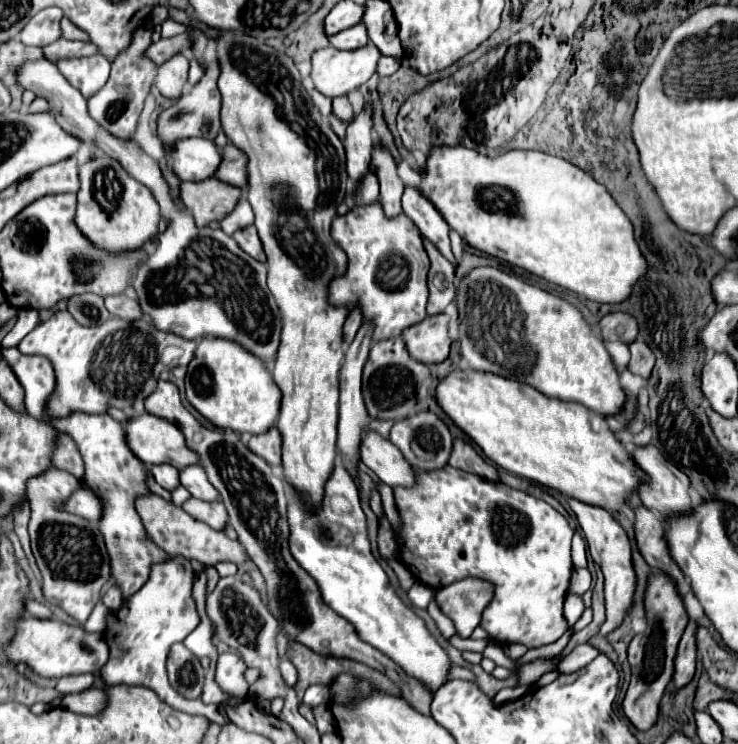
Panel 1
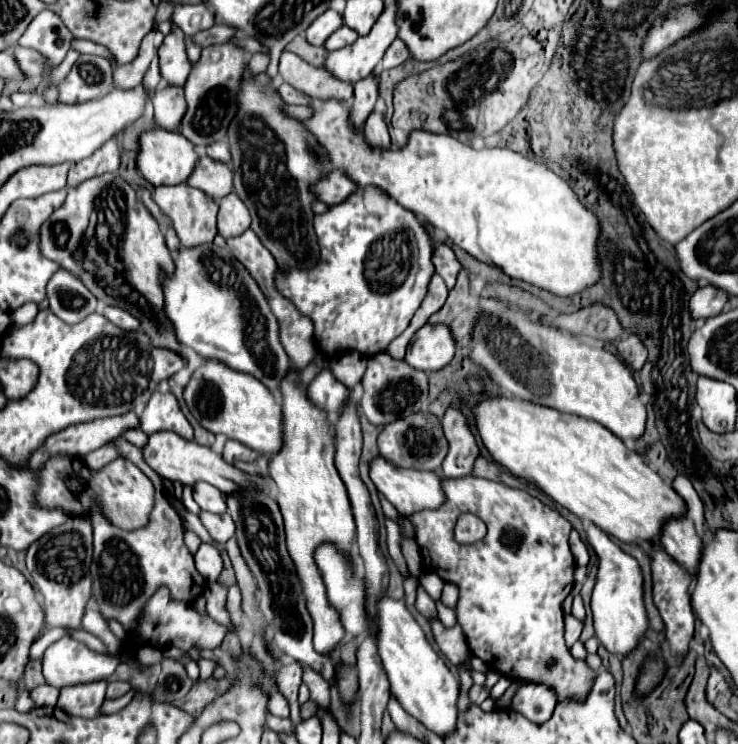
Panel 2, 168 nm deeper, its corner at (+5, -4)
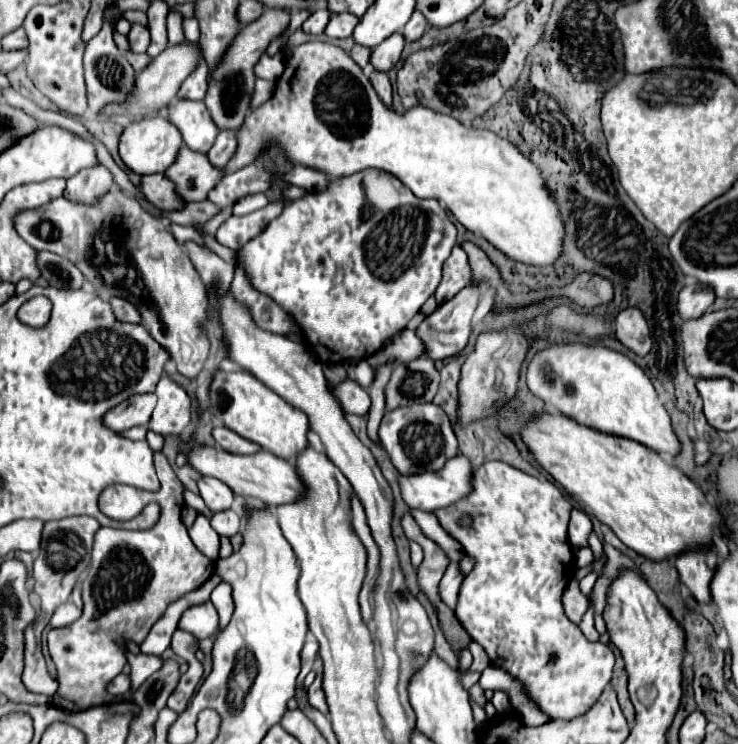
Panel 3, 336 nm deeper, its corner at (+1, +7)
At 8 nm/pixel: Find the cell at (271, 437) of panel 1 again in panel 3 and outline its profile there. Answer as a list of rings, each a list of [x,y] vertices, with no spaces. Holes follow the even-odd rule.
[[[217,426],[213,430],[213,438],[217,440],[217,444],[227,450],[227,452],[233,452],[233,454],[255,454],[261,450],[259,444],[235,434],[233,430],[225,428],[225,426]]]

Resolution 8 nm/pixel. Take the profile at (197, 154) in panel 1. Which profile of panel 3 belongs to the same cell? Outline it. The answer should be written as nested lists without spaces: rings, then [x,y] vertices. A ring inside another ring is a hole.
[[[147,116],[125,126],[121,134],[121,142],[119,142],[119,154],[121,154],[121,160],[135,174],[145,176],[145,174],[155,174],[155,172],[165,172],[165,168],[169,168],[169,164],[177,160],[181,146],[183,146],[183,140],[181,140],[181,132],[177,126],[173,126],[163,116],[155,116],[155,118]]]

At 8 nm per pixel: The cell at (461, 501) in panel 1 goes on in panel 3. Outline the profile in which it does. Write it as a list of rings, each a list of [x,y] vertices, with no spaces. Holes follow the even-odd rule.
[[[485,462],[483,466],[479,466],[477,470],[473,470],[473,488],[471,488],[469,496],[465,496],[465,500],[453,504],[451,508],[441,508],[441,510],[433,512],[437,516],[437,520],[439,520],[439,524],[445,528],[445,532],[463,546],[465,554],[471,556],[471,558],[475,558],[475,568],[467,574],[467,578],[461,584],[461,594],[459,594],[461,600],[457,600],[457,608],[455,608],[457,620],[469,632],[471,640],[477,642],[477,644],[481,644],[485,648],[485,652],[489,654],[493,666],[499,666],[499,668],[507,670],[511,676],[515,676],[517,680],[521,680],[525,684],[529,698],[535,700],[539,704],[539,708],[549,714],[551,720],[555,720],[555,718],[567,718],[569,720],[569,718],[575,718],[575,716],[585,714],[595,704],[595,700],[601,696],[601,692],[605,690],[607,682],[611,680],[613,662],[615,662],[611,648],[607,644],[601,644],[601,642],[587,642],[585,636],[581,634],[579,626],[575,626],[573,622],[567,620],[567,616],[563,612],[563,606],[561,606],[561,596],[563,596],[569,580],[575,576],[575,570],[577,570],[577,566],[575,566],[575,552],[573,552],[573,546],[569,544],[569,538],[567,538],[569,512],[571,512],[571,504],[561,494],[561,490],[557,486],[553,486],[551,482],[541,482],[541,480],[537,480],[537,478],[533,478],[533,476],[529,476],[529,474],[525,474],[525,472],[509,466],[509,464],[505,464],[505,462]],[[463,514],[473,516],[471,528],[459,526],[459,518]]]

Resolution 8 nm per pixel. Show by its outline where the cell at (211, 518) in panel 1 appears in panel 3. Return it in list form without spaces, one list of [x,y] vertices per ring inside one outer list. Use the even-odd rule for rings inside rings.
[[[223,510],[213,514],[211,526],[219,536],[235,536],[241,530],[241,518],[235,510]]]

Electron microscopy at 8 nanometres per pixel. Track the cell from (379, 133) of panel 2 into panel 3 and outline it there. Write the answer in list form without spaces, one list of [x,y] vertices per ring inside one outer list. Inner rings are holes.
[[[371,72],[369,78],[371,78],[371,84],[373,84],[377,96],[381,98],[381,102],[385,106],[391,106],[393,104],[393,92],[391,92],[391,84],[389,84],[387,74],[383,74],[383,72]]]

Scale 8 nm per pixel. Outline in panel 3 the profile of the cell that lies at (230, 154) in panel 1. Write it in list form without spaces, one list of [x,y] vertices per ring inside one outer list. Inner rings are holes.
[[[183,146],[175,164],[165,170],[165,176],[169,176],[169,180],[175,182],[177,192],[187,202],[199,202],[207,200],[209,190],[213,190],[215,184],[221,182],[225,172],[223,168],[213,166],[207,154],[199,154]]]

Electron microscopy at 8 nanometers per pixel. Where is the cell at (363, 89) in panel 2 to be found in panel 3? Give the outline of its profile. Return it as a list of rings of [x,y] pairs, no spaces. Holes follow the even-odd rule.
[[[393,34],[389,40],[379,44],[371,52],[371,66],[373,66],[373,70],[375,72],[389,72],[399,62],[403,46],[405,46],[405,40],[403,40],[401,34]]]

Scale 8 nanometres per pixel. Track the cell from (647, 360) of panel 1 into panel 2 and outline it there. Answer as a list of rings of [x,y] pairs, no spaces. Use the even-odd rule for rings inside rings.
[[[627,335],[623,339],[617,341],[617,351],[621,355],[621,359],[635,371],[639,371],[647,359],[647,351],[645,345],[641,343],[641,339],[637,335]]]

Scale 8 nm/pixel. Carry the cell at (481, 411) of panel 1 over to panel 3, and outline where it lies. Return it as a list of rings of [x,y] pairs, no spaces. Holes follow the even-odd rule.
[[[539,412],[525,422],[521,426],[521,438],[543,470],[547,470],[567,490],[583,512],[607,524],[625,546],[649,560],[665,560],[687,548],[711,544],[713,528],[715,524],[721,524],[717,508],[707,502],[705,494],[681,470],[665,462],[655,450],[649,450],[635,440],[605,436],[605,432],[593,432],[591,428],[577,424],[573,418],[551,412]]]

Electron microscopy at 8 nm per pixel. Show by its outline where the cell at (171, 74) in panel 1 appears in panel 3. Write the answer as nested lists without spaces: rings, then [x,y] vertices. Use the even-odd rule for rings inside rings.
[[[177,98],[167,106],[167,118],[181,130],[183,140],[189,148],[197,152],[209,152],[217,136],[217,126],[213,124],[201,100]]]

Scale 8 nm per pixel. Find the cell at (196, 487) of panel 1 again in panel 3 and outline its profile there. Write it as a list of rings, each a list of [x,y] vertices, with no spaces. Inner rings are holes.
[[[201,476],[197,480],[199,486],[199,494],[205,500],[207,508],[211,512],[221,512],[221,510],[229,510],[233,504],[233,492],[227,488],[227,484],[223,484],[217,478],[211,476]]]

